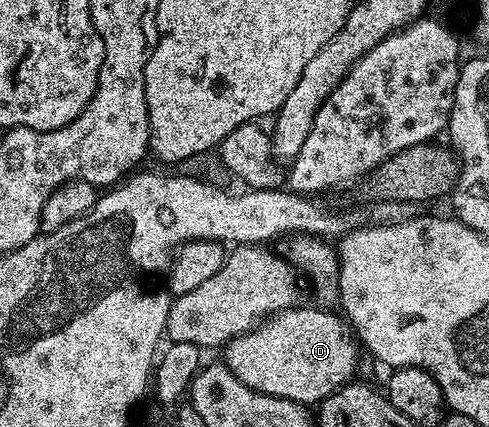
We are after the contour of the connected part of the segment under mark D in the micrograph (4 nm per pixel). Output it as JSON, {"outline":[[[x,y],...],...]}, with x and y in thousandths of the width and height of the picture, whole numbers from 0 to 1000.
{"outline":[[[609,712],[595,726],[542,745],[511,780],[474,794],[456,813],[458,855],[487,881],[487,890],[495,890],[495,899],[544,927],[652,946],[697,904],[722,892],[726,876],[720,874],[728,867],[738,822],[710,752],[687,747],[677,724],[636,726],[622,714]]]}

